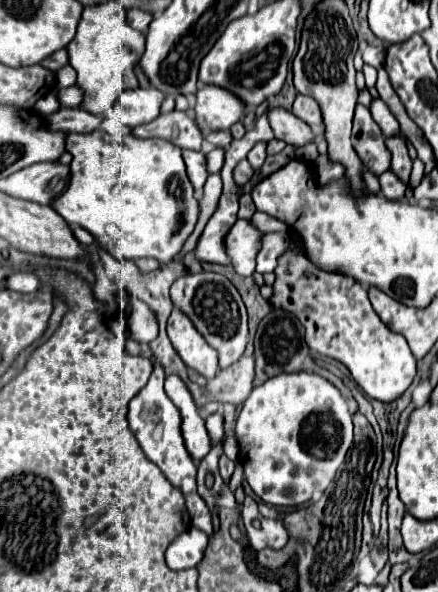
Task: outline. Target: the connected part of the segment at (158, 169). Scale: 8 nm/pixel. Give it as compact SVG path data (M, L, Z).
M99 128L87 134L67 134L67 152L71 152L71 180L69 188L51 202L55 212L61 212L69 226L81 226L95 236L99 246L117 260L137 260L143 256L157 258L159 262L171 262L181 246L193 234L199 218L199 202L193 196L191 182L185 174L181 148L167 140L149 138L141 140L125 134L123 142L113 142L107 132Z

